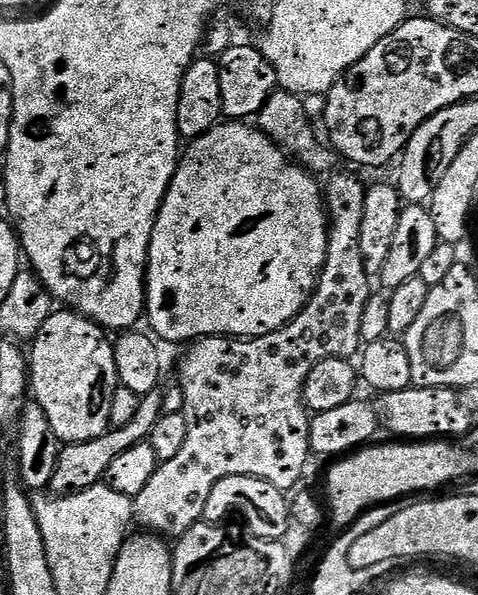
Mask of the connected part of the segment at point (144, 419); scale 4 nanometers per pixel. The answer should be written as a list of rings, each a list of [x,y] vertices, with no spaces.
[[[159,389],[141,397],[138,404],[138,412],[134,412],[133,418],[121,426],[109,429],[107,434],[98,436],[94,440],[85,442],[69,442],[63,447],[58,456],[58,465],[54,468],[52,477],[51,493],[56,496],[66,494],[77,494],[91,486],[99,486],[108,477],[110,463],[117,456],[122,456],[122,452],[127,452],[129,448],[134,448],[134,444],[147,442],[154,424],[158,424],[160,415],[164,413],[162,408],[163,393]]]

